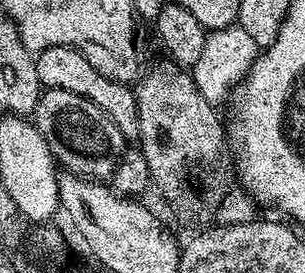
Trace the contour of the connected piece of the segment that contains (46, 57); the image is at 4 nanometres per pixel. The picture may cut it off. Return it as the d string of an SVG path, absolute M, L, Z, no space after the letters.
M51 46L47 50L36 53L37 73L42 89L54 88L55 90L67 90L76 96L87 98L99 106L119 126L119 130L125 135L126 141L133 142L140 137L139 132L139 106L137 105L136 91L130 85L120 84L95 70L91 62L77 48L67 46Z

